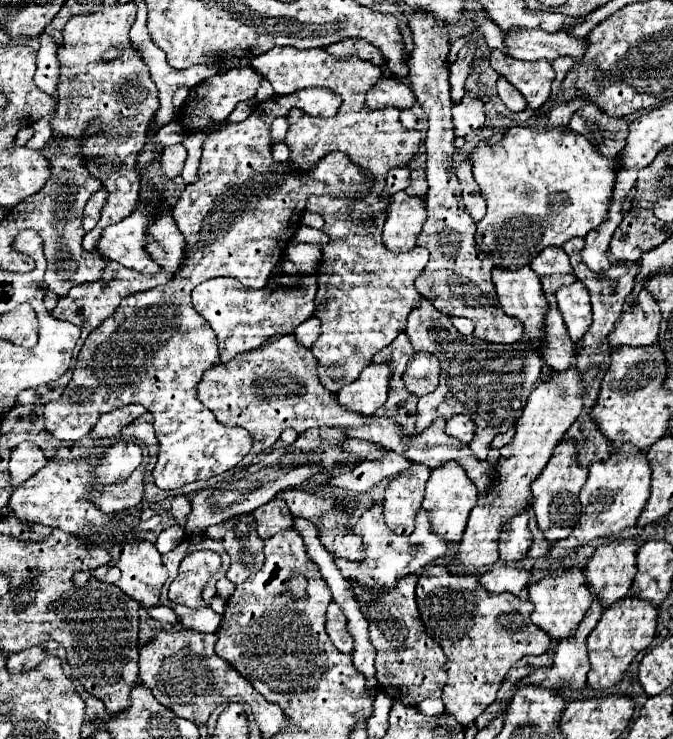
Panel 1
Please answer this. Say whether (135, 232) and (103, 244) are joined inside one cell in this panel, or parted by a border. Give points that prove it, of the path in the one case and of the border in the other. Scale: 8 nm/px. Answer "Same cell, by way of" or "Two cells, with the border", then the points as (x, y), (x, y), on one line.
Same cell, by way of (137, 235)

